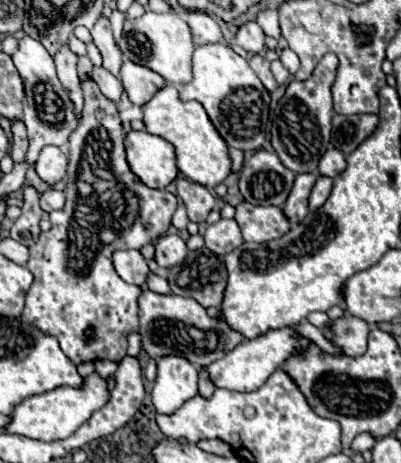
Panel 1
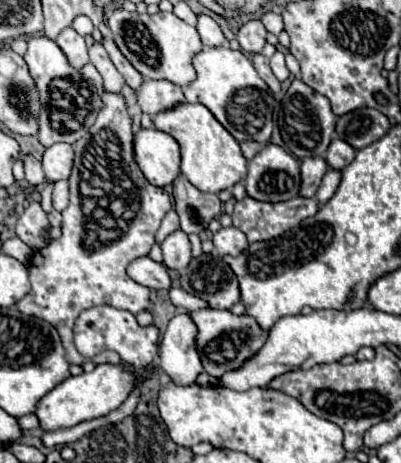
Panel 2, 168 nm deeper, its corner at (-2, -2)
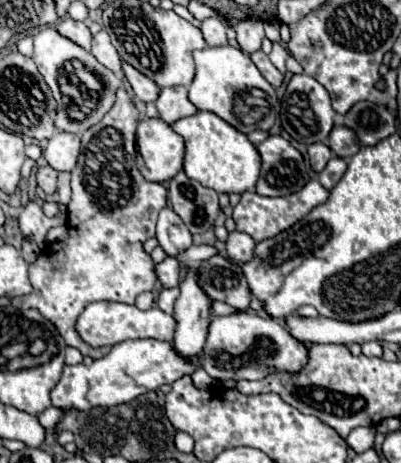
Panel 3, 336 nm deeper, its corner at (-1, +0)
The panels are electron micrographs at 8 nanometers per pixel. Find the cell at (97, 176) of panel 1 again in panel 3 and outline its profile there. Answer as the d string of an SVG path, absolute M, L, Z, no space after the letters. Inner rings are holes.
M119 88L113 108L103 116L101 122L97 122L83 134L83 140L79 134L57 132L47 142L47 148L43 150L47 164L55 170L73 170L73 198L69 202L69 238L67 242L49 244L49 248L45 248L39 254L37 262L29 266L33 292L21 298L13 298L15 308L39 310L43 318L55 324L55 328L69 346L75 346L77 350L81 350L83 356L91 356L93 360L105 356L109 348L97 350L79 340L75 322L85 310L85 306L97 300L135 304L137 294L153 290L153 284L157 280L155 262L149 254L145 254L143 242L147 240L147 236L155 236L157 214L167 204L167 190L163 188L163 184L147 182L137 170L137 116L139 110L135 108L131 96L125 92L125 88Z

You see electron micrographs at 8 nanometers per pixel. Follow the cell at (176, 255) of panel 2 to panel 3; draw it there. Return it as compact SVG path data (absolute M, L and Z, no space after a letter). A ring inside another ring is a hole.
M165 206L159 212L157 240L159 240L159 246L169 256L177 256L191 246L191 232L185 228L185 222L169 206Z

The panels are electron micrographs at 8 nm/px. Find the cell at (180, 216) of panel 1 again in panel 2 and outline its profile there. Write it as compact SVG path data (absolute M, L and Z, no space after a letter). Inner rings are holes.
M170 210L162 220L162 226L160 226L158 234L156 234L156 242L162 242L168 234L172 234L176 230L180 230L180 220L178 220L178 214L174 210Z

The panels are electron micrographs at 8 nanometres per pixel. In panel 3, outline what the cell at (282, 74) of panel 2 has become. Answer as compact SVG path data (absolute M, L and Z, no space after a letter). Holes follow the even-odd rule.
M273 44L273 50L271 50L271 54L269 54L269 60L273 62L273 66L279 70L279 72L285 72L285 60L287 60L287 56L289 56L289 52L281 46L281 44Z

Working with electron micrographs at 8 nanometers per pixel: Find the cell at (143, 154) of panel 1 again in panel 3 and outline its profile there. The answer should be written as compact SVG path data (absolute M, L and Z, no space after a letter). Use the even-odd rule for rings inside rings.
M145 118L137 126L137 166L145 180L165 182L183 168L183 138L161 118Z

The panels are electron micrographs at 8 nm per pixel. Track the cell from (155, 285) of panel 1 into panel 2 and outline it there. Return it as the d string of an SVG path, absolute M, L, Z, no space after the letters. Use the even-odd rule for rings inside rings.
M170 288L168 296L170 296L170 302L176 308L180 308L180 310L200 310L200 308L206 308L206 302L202 302L200 298L194 298L192 294L186 294L186 290L182 290L182 288Z

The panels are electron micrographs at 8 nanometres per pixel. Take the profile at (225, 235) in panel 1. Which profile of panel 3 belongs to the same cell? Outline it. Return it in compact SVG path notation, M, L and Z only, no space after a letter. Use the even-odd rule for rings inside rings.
M231 232L227 240L227 256L233 262L249 262L255 254L255 240L245 232Z

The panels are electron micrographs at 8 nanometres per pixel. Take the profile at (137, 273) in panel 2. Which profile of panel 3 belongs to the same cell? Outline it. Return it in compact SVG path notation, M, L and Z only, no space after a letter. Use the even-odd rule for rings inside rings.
M165 258L157 268L157 278L161 280L163 288L173 288L179 284L179 262L175 258Z

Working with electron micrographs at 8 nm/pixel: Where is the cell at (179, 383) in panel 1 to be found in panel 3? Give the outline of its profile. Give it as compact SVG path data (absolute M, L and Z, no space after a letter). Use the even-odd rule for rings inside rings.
M189 266L185 278L179 284L181 296L175 302L175 320L177 332L173 336L173 344L177 352L185 358L195 358L201 354L203 344L207 340L207 330L211 322L211 304L213 300L199 286L199 274Z

